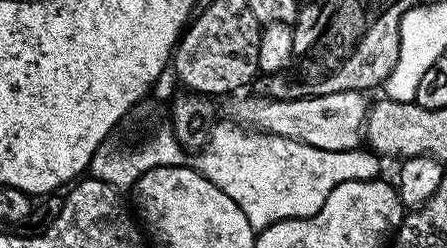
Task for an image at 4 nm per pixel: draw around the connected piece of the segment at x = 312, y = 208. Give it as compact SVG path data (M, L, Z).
M215 124L206 146L198 150L192 165L244 211L255 231L281 221L316 215L340 183L372 181L379 176L379 158L365 148L324 151L296 139L229 124Z

